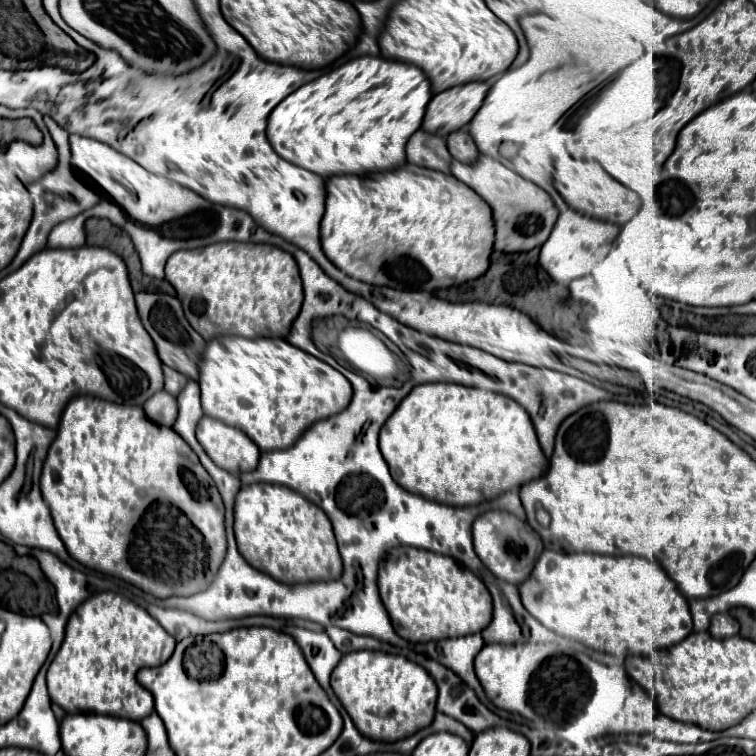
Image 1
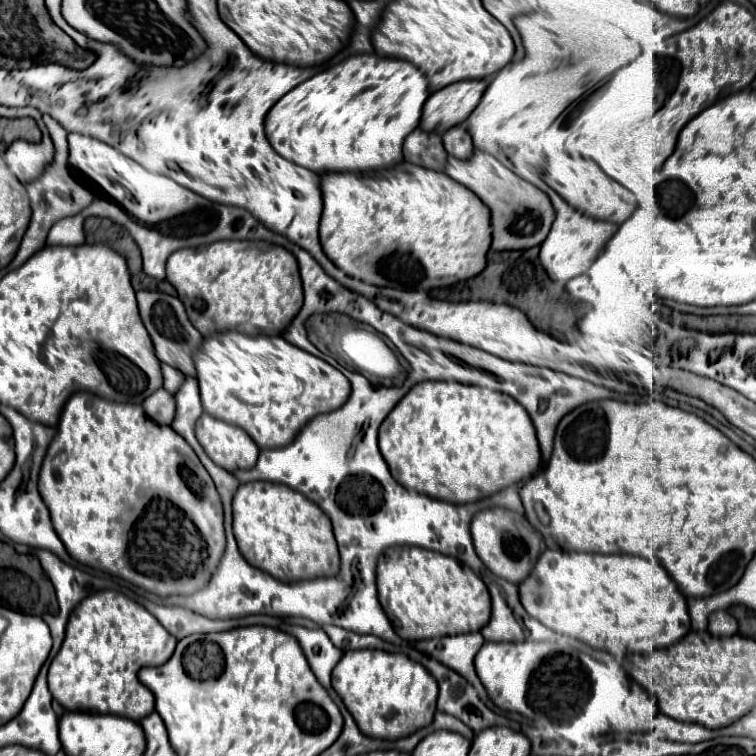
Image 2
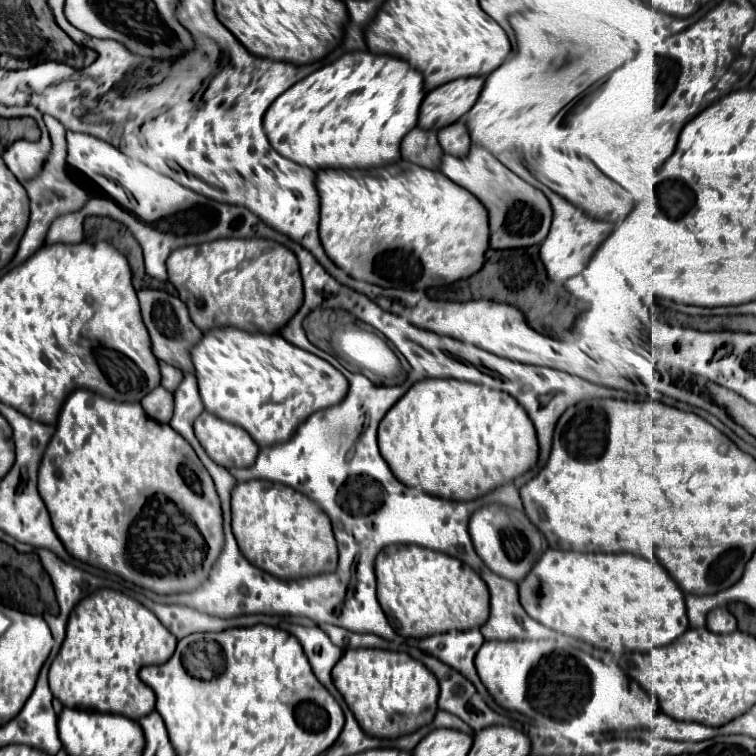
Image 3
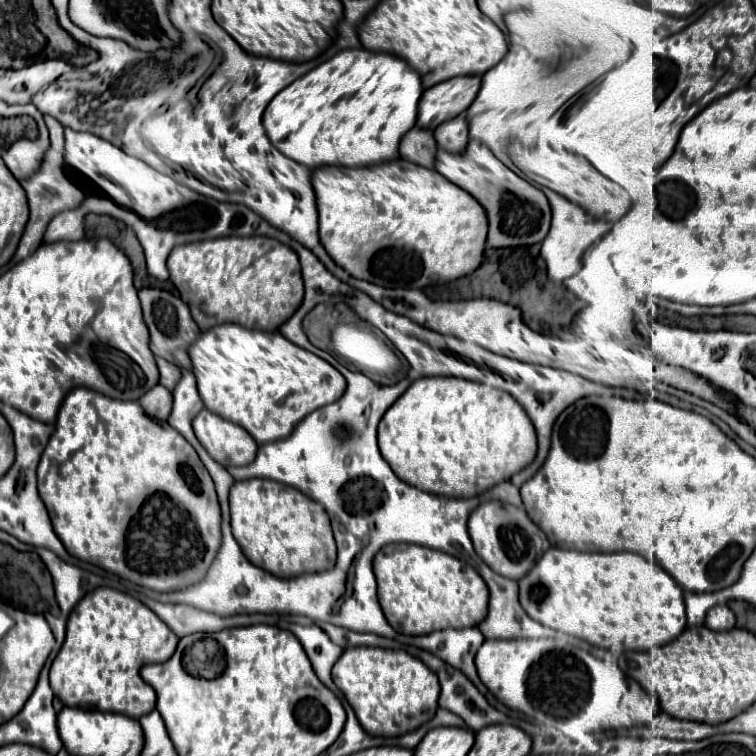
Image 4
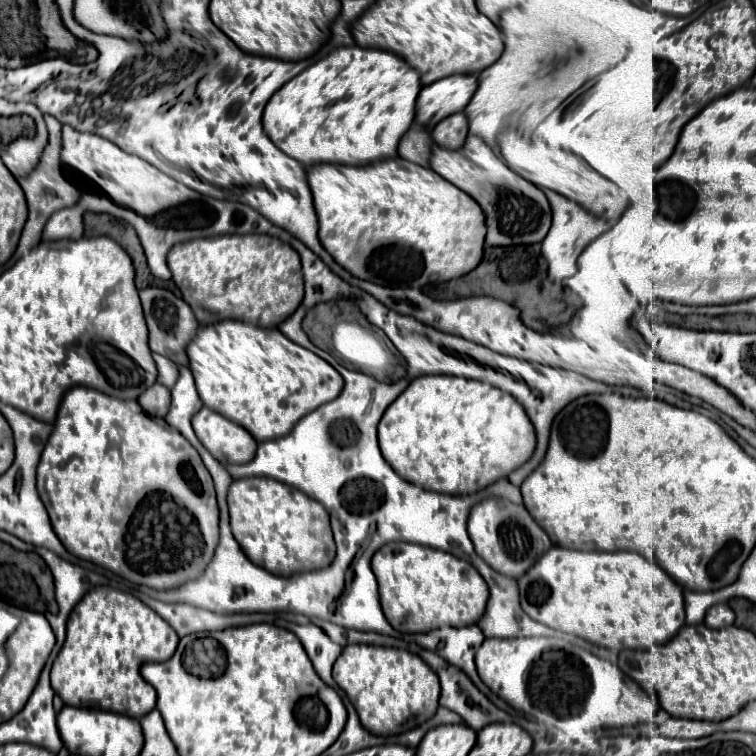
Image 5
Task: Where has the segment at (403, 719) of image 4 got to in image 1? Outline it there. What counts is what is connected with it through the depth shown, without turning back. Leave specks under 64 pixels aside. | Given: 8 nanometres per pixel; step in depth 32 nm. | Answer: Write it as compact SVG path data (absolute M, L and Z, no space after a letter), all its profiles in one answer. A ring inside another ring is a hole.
M374 650L344 654L332 672L332 690L352 716L362 736L382 742L396 742L432 724L436 714L438 688L424 668L406 660Z

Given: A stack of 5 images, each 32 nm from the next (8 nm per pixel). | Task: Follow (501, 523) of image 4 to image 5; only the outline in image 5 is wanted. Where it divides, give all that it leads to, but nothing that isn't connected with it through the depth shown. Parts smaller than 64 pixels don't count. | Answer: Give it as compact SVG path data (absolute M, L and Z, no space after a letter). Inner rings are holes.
M488 498L472 508L468 518L468 534L474 542L476 554L492 570L510 578L524 576L524 572L552 546L546 532L534 522L524 506L516 506L502 498Z

